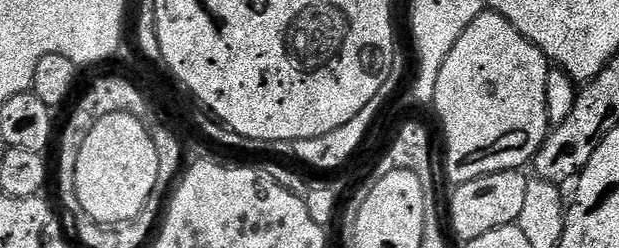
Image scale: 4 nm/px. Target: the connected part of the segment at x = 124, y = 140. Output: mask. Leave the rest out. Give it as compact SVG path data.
M127 113L104 115L100 123L90 126L88 139L84 139L84 147L80 147L80 155L76 159L74 190L80 199L80 207L84 207L87 215L99 225L117 227L133 221L136 215L142 213L144 203L148 203L156 187L160 162L156 155L154 134L146 128L147 122Z

